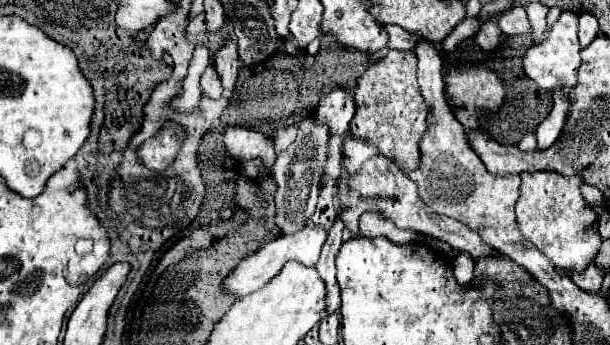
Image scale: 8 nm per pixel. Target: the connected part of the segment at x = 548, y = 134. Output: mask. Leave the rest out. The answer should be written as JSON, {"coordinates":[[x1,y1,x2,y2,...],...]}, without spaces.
{"coordinates":[[556,91,554,107,552,107,550,115,536,127,536,137,538,137,540,149,548,149,560,137,564,123,568,119,568,107,570,107,570,97,560,95,560,91]]}

